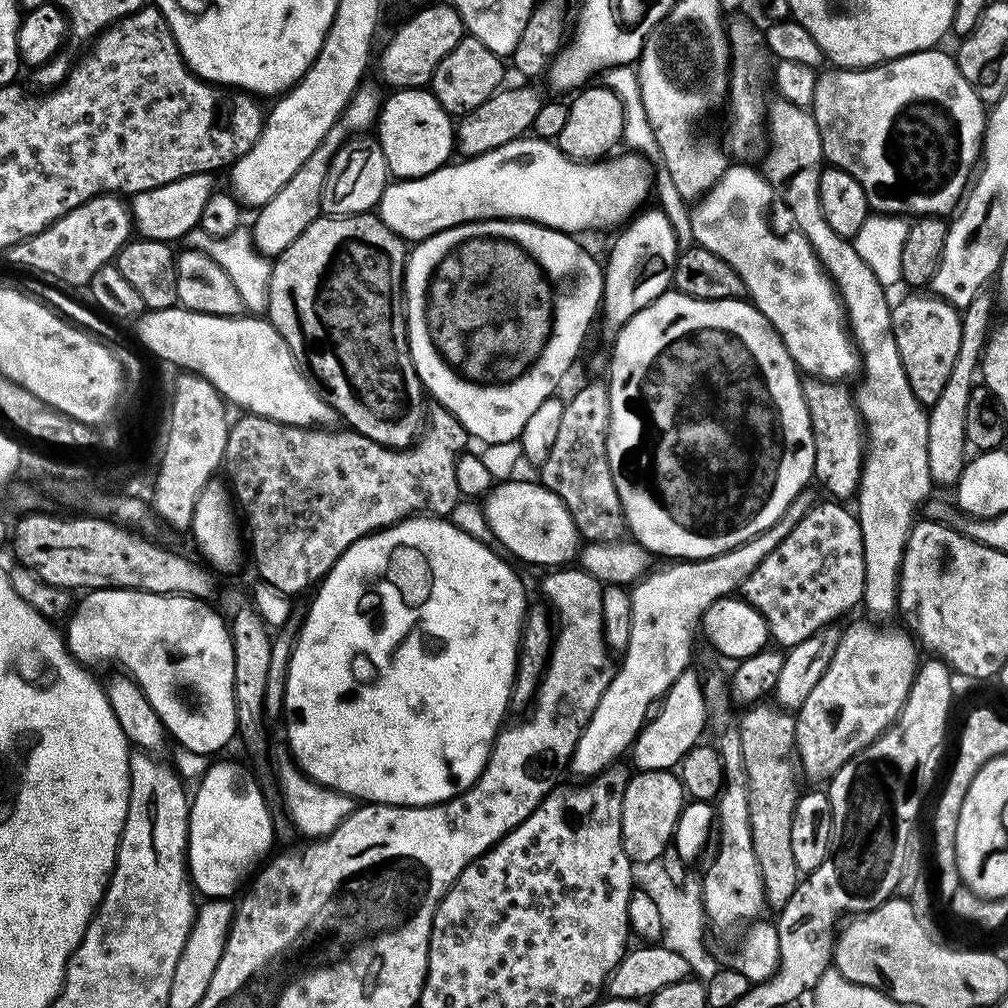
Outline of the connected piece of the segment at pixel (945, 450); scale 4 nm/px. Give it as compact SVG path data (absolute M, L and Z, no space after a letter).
M981 292L971 302L970 306L963 309L961 320L963 322L962 341L959 347L957 361L950 372L950 379L942 390L938 402L931 405L928 416L927 428L927 458L930 463L930 474L933 483L937 486L953 487L959 480L966 463L965 450L968 443L965 438L966 406L969 405L969 394L974 387L974 374L978 372L983 350L988 341L988 333L992 326L990 314L994 309L993 297L986 292Z

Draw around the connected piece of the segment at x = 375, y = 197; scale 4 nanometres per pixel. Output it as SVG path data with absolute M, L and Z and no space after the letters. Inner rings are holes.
M356 134L344 141L336 155L332 157L332 164L328 167L328 177L324 183L324 193L320 199L320 211L325 216L353 216L363 212L372 212L379 205L384 189L390 183L390 173L386 154L382 150L379 139L368 137L368 134Z

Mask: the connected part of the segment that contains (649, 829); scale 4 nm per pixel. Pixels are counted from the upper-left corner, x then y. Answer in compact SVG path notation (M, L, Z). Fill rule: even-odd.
M669 770L666 772L641 772L637 771L635 775L631 777L626 786L626 794L622 798L622 838L624 839L624 849L629 858L632 859L636 864L650 862L651 860L659 860L665 854L664 851L669 851L670 845L673 843L674 837L676 835L676 823L680 817L680 811L684 808L686 803L686 793L684 790L684 785L680 782L680 777L675 771Z

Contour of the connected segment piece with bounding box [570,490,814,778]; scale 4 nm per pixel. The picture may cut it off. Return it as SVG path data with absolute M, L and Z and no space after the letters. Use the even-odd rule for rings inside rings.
M808 490L799 492L774 527L768 528L762 535L741 544L740 547L706 560L671 563L674 565L658 572L653 571L633 585L630 592L631 640L623 653L622 666L619 665L613 673L613 680L599 699L598 706L580 735L570 761L570 768L573 768L580 778L591 778L604 772L621 757L619 755L623 751L625 753L635 743L637 734L647 723L655 702L668 692L669 686L691 665L689 662L692 658L692 628L695 622L697 625L705 610L713 602L735 593L743 585L745 578L756 568L758 562L789 536L790 530L794 530L797 522L814 506L814 499L812 500L810 493Z

